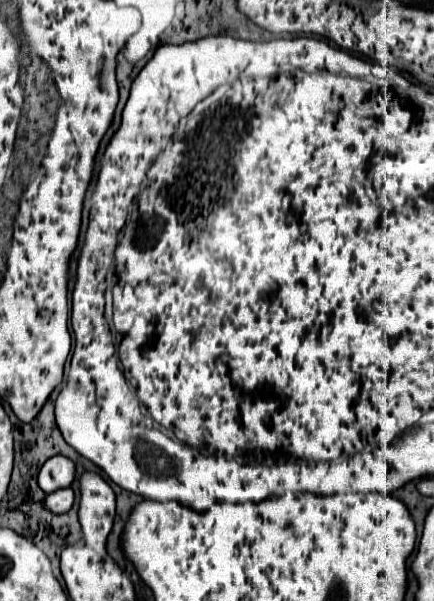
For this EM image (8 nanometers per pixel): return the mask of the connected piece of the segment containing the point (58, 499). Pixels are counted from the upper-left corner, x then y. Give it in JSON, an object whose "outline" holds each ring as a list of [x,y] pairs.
{"outline":[[[71,487],[59,489],[45,497],[45,505],[53,513],[67,513],[73,507],[73,503],[75,503],[75,491]]]}

